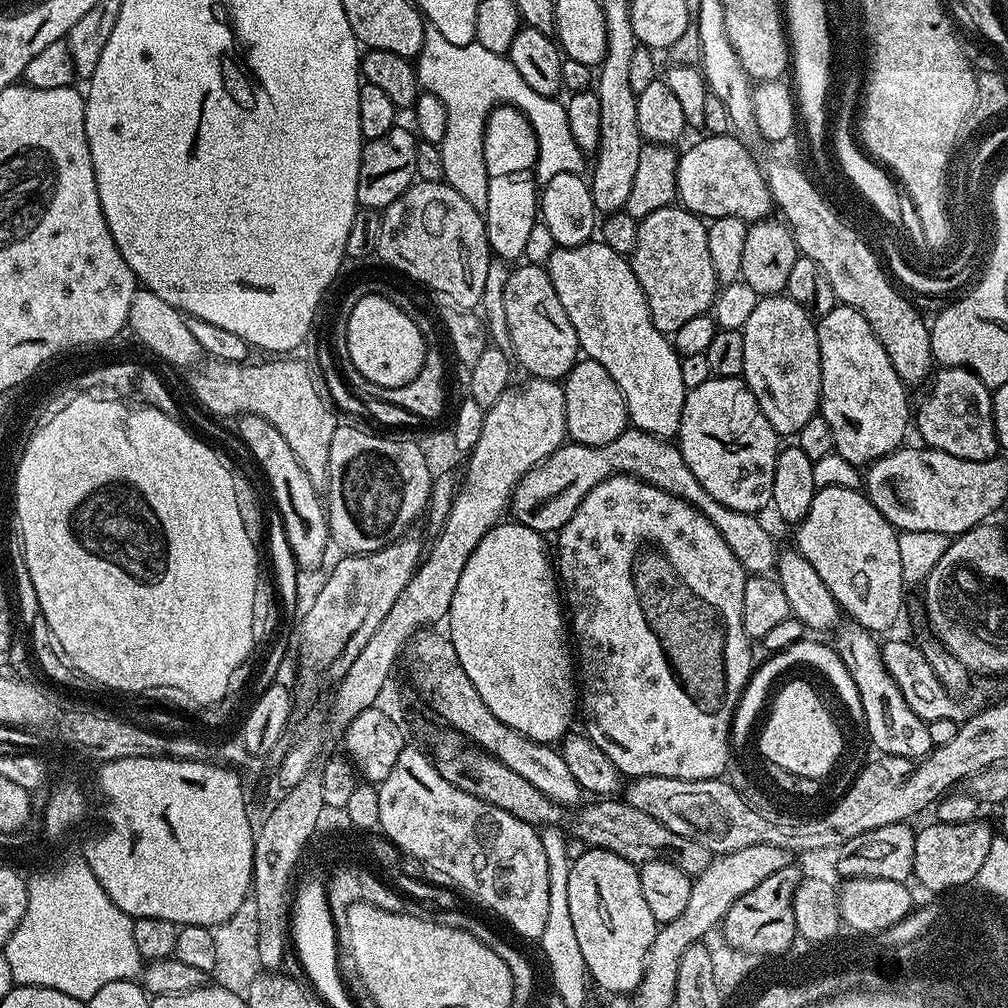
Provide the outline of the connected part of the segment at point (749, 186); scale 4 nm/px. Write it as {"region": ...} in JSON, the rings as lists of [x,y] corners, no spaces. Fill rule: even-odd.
{"region":[[[732,134],[703,137],[692,144],[676,161],[676,194],[679,203],[687,212],[717,220],[723,216],[742,218],[749,222],[767,220],[773,215],[774,205],[763,167],[752,157],[745,141]]]}

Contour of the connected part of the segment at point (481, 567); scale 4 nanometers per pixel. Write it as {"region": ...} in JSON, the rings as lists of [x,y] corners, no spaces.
{"region":[[[501,522],[495,528],[489,530],[478,542],[474,554],[466,562],[462,570],[462,578],[458,578],[458,590],[454,590],[454,602],[450,602],[450,610],[446,617],[446,635],[452,641],[454,654],[458,654],[458,662],[462,662],[462,670],[466,670],[466,678],[474,682],[474,690],[490,706],[490,714],[498,718],[498,722],[506,722],[518,734],[530,738],[534,742],[555,745],[563,740],[564,733],[569,731],[572,720],[572,711],[578,708],[578,672],[574,667],[574,648],[570,643],[570,628],[566,623],[566,608],[562,603],[562,589],[558,583],[558,572],[554,567],[553,557],[550,555],[550,548],[544,545],[545,537],[539,532],[530,530],[525,524],[515,522]]]}

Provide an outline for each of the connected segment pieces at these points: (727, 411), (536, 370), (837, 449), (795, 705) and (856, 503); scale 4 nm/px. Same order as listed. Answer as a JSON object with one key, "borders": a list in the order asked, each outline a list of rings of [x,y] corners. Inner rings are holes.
{"borders":[[[[713,376],[702,382],[702,386],[687,389],[678,447],[694,478],[698,478],[706,494],[718,498],[722,506],[760,514],[764,507],[771,505],[776,453],[782,444],[741,377]]],[[[520,262],[509,271],[506,278],[506,286],[502,294],[502,306],[506,310],[506,326],[510,330],[510,349],[515,363],[525,368],[529,377],[538,380],[563,381],[572,367],[576,365],[581,355],[578,334],[566,315],[566,306],[562,306],[557,292],[554,290],[554,282],[550,282],[550,274],[543,263],[524,264]]],[[[837,306],[830,310],[830,314],[819,317],[816,333],[822,366],[819,415],[830,422],[835,455],[840,455],[848,464],[867,466],[905,443],[908,428],[910,432],[910,404],[908,408],[908,396],[904,393],[907,392],[906,386],[898,378],[894,366],[890,366],[890,358],[886,350],[882,350],[882,342],[878,342],[874,330],[870,330],[870,322],[866,322],[858,310]]],[[[794,678],[780,689],[777,687],[774,696],[780,700],[773,699],[763,717],[764,729],[760,732],[758,745],[760,755],[791,774],[812,779],[826,777],[827,772],[835,766],[836,759],[846,743],[841,725],[836,724],[835,718],[832,717],[831,707],[824,703],[822,698],[818,698],[814,690],[801,678]]],[[[828,484],[817,487],[814,494],[814,502],[810,502],[810,510],[806,510],[806,518],[802,518],[800,523],[795,525],[796,544],[795,551],[802,554],[802,558],[806,558],[806,562],[810,562],[810,566],[814,566],[814,571],[817,572],[818,578],[822,578],[822,582],[826,582],[826,590],[830,590],[830,594],[834,594],[836,603],[840,605],[845,613],[848,612],[855,623],[862,625],[866,631],[873,634],[881,634],[887,628],[892,628],[896,624],[896,619],[900,616],[900,607],[904,604],[904,591],[906,585],[902,578],[902,557],[898,554],[898,532],[892,527],[890,521],[880,513],[878,506],[874,506],[874,502],[870,502],[870,498],[859,487],[847,488],[844,484]]]]}

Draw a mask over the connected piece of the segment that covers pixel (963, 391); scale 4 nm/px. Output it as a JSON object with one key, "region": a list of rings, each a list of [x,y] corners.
{"region":[[[937,367],[924,390],[920,405],[914,408],[914,428],[920,431],[924,439],[921,441],[927,447],[954,454],[954,458],[966,458],[970,462],[997,459],[1001,446],[994,434],[992,393],[976,372],[968,368]]]}

